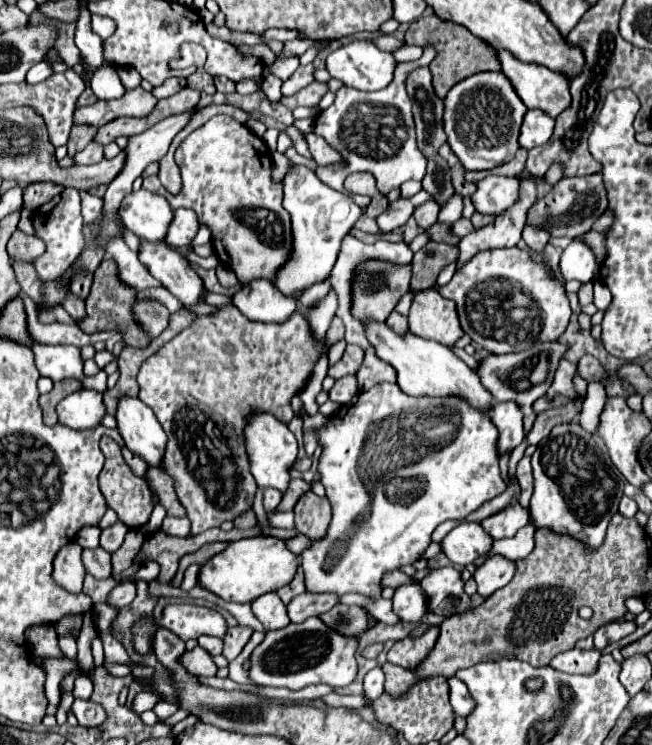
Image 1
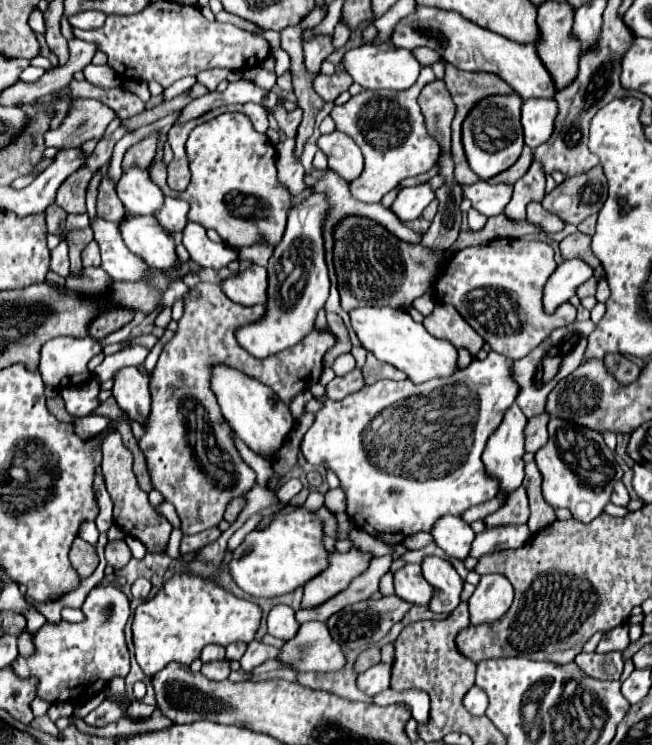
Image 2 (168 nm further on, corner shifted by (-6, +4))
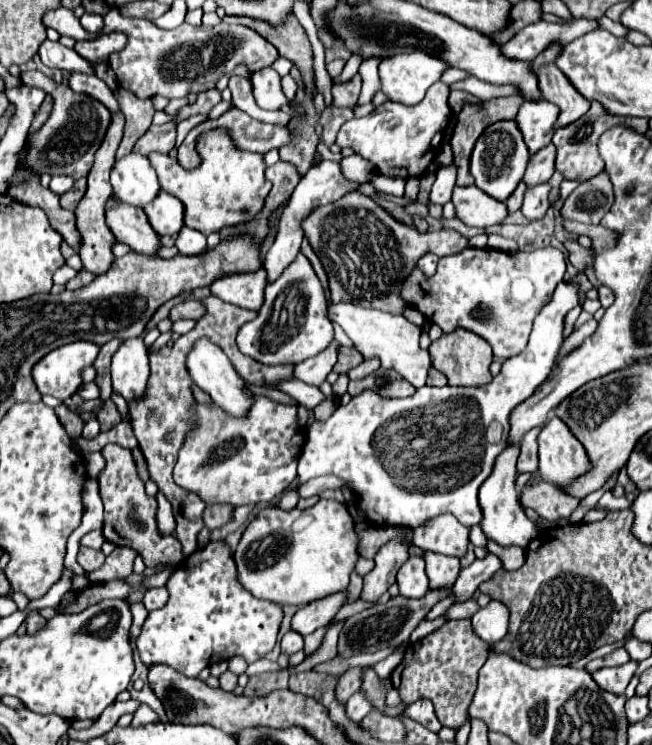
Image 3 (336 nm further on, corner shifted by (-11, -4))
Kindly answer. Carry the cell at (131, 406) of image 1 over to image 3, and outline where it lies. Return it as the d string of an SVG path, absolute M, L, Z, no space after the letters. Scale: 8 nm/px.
M143 337L121 343L111 361L111 379L113 391L121 393L127 401L145 393L149 379L149 359Z

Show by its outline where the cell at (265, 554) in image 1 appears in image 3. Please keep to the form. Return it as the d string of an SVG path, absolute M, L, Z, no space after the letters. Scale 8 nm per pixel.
M319 499L309 509L283 511L277 505L261 509L245 529L235 555L239 583L257 599L275 601L279 605L307 605L333 593L341 593L349 585L349 577L359 559L359 537L355 533L355 521L347 507L335 499Z

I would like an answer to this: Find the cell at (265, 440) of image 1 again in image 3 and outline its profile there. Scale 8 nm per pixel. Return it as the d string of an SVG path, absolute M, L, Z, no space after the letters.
M199 339L195 341L195 345L191 347L191 353L187 355L187 371L193 379L195 385L199 385L205 393L211 395L211 399L221 407L227 409L229 415L233 417L241 417L249 411L253 395L251 391L243 385L243 379L237 375L235 367L231 365L229 357L211 341L211 339Z

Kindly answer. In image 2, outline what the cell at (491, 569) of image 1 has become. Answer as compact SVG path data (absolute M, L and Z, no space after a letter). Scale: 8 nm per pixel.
M498 573L482 575L474 595L470 597L470 621L472 623L490 623L500 619L512 605L512 585L506 577Z

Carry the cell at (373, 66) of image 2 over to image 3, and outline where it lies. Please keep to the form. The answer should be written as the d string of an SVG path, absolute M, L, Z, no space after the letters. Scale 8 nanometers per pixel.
M419 51L387 57L379 65L381 91L391 101L415 105L447 69L449 65L445 61Z

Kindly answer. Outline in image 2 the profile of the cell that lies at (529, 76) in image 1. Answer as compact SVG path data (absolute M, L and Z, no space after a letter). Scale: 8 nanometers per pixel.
M418 7L416 13L404 17L394 33L392 33L392 43L398 47L414 49L420 45L426 45L440 55L444 55L446 61L454 63L458 69L464 71L488 71L500 75L504 81L510 83L510 87L522 97L544 97L544 99L554 99L556 95L556 85L554 79L550 77L548 69L542 65L534 45L520 45L516 41L510 41L498 33L492 33L488 29L482 29L468 19L464 19L458 13L448 13L444 9L436 7Z

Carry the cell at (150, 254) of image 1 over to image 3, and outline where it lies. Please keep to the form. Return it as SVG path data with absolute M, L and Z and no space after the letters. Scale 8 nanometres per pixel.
M115 197L107 199L105 221L119 243L129 245L135 253L153 255L159 249L159 235L151 229L143 209L135 209Z

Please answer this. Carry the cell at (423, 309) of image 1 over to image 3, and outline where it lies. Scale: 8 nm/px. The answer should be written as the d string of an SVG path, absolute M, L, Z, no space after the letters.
M457 329L449 335L443 335L439 341L431 343L429 353L433 359L433 367L447 377L449 385L479 387L479 385L487 385L487 381L491 381L489 365L491 365L493 353L491 353L491 347L487 345L487 341L483 341L475 333L469 333L465 329Z

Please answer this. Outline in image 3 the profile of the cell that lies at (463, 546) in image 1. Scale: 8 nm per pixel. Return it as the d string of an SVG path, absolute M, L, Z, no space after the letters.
M439 515L413 529L413 545L423 551L463 557L469 543L469 529L453 515Z

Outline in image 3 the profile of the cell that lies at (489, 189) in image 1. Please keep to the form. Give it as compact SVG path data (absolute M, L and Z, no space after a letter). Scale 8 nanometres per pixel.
M475 185L455 187L453 191L455 215L469 227L491 227L503 223L507 217L507 207L501 201L495 201Z

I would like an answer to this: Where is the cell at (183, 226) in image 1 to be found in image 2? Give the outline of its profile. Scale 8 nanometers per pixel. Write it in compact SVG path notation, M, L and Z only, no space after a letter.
M166 197L164 201L164 207L154 213L154 217L158 219L158 223L174 233L174 231L182 231L186 225L188 225L188 205L184 199L178 199L178 197Z

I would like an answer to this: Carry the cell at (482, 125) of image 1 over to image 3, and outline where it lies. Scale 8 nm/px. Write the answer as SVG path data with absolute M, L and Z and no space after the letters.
M499 121L493 123L483 131L479 141L475 143L473 155L471 155L471 173L475 177L475 185L491 195L497 201L507 201L507 197L515 191L515 187L521 183L525 167L529 161L529 151L523 143L521 131L517 129L515 121Z

